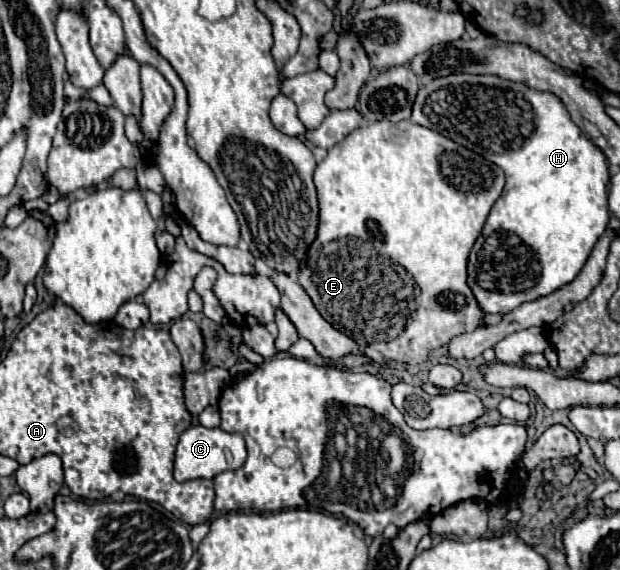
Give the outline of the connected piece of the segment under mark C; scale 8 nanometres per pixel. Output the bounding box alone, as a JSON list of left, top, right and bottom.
[175,425,247,481]

